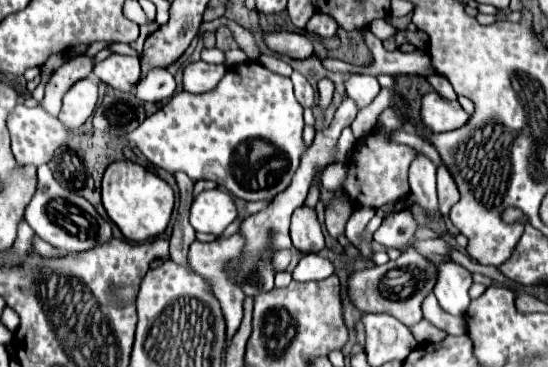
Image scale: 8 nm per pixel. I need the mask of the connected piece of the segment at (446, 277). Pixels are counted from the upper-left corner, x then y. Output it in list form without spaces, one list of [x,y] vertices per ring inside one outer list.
[[[444,261],[438,265],[434,295],[438,297],[444,311],[452,315],[464,315],[470,305],[468,297],[470,285],[472,285],[472,273],[462,265],[458,265],[456,261]]]

